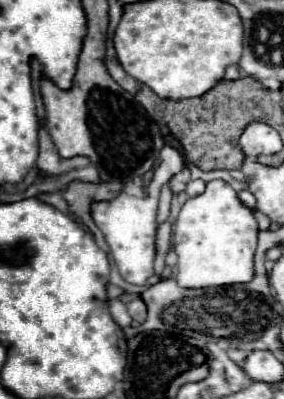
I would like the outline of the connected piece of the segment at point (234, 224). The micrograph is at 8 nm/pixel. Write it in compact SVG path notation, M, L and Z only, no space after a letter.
M224 180L206 184L206 192L188 198L174 224L174 250L178 254L176 282L182 288L226 286L236 282L250 282L254 278L254 250L258 224Z

